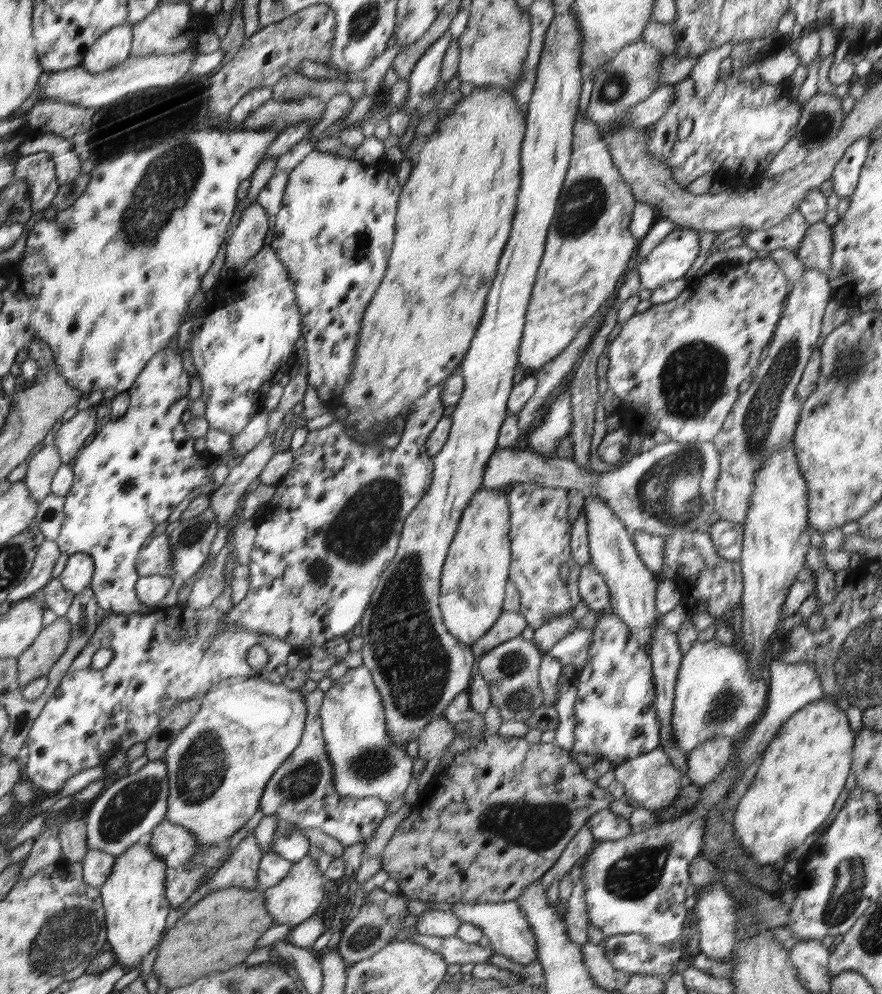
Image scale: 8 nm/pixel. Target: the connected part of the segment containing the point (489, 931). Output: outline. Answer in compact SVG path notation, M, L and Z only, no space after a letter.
M517 901L486 902L484 904L466 904L456 902L452 904L452 911L461 922L469 922L479 926L490 942L496 954L510 958L512 962L530 964L537 959L537 942L534 931L526 920L525 914L520 910Z

